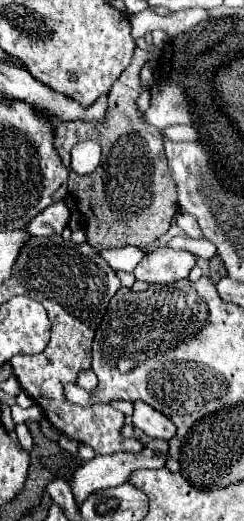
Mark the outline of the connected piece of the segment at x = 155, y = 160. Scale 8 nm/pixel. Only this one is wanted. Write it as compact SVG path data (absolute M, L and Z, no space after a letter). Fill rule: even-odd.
M142 48L134 50L130 66L122 72L122 76L114 82L110 88L108 96L108 114L102 124L86 124L86 122L58 122L56 126L56 152L62 160L62 164L70 170L68 174L68 190L78 198L78 210L82 214L82 224L86 230L88 242L100 252L100 250L110 250L110 248L120 248L120 246L138 246L146 248L154 244L162 234L168 232L170 222L178 210L178 194L176 194L176 184L170 176L168 170L168 160L164 154L162 146L162 134L150 124L144 124L142 114L136 108L136 98L140 96L140 70L148 62L148 52ZM82 140L96 140L102 146L102 160L100 166L88 174L88 176L76 176L70 168L70 150L82 142Z

